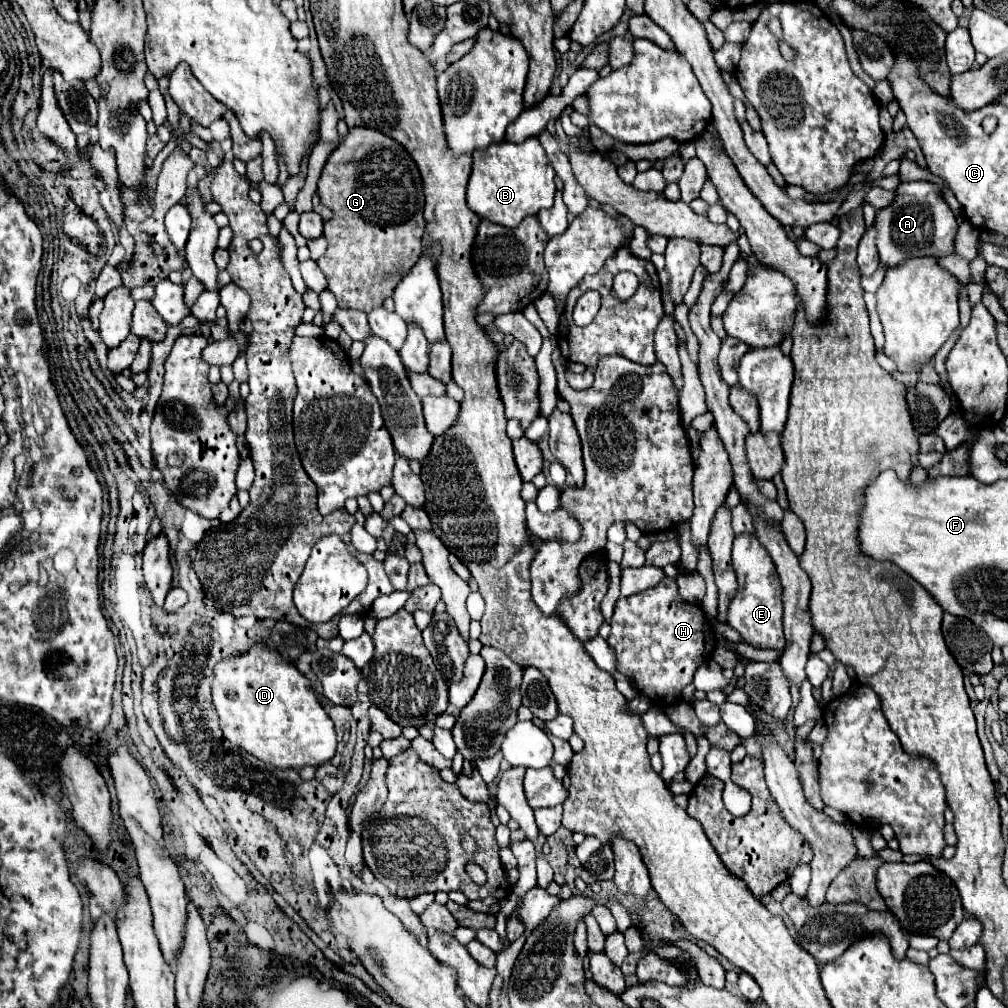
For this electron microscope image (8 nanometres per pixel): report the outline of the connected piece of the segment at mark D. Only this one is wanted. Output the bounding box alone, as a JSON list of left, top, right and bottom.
[212,644,336,770]

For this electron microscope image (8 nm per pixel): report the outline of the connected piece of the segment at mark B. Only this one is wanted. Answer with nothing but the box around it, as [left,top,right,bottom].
[468,138,556,228]

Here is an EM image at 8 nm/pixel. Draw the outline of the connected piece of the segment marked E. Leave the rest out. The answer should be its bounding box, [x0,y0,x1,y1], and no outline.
[726,532,784,650]

